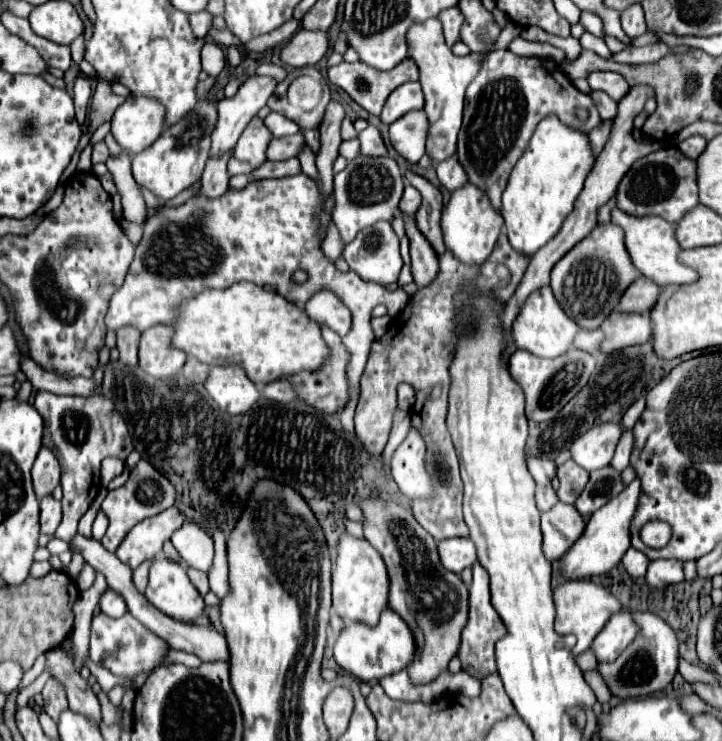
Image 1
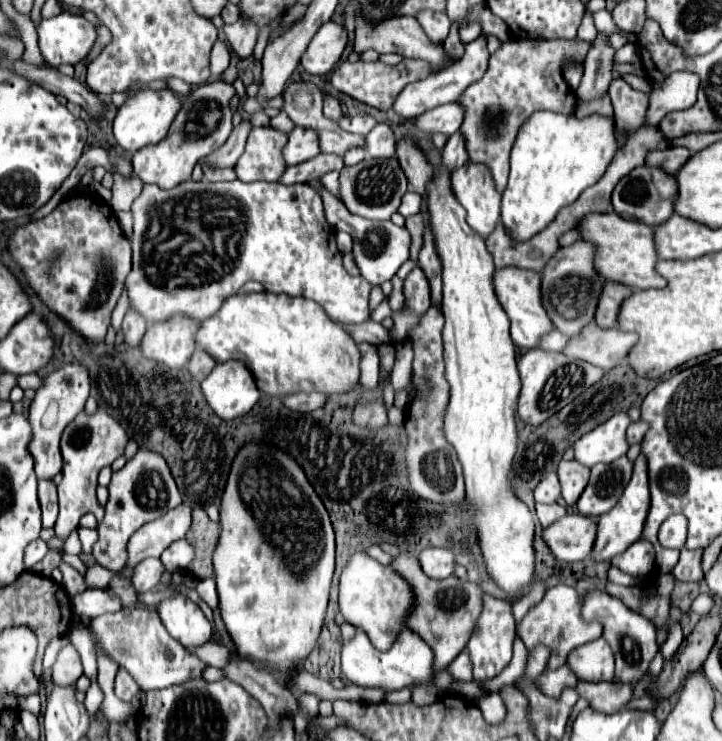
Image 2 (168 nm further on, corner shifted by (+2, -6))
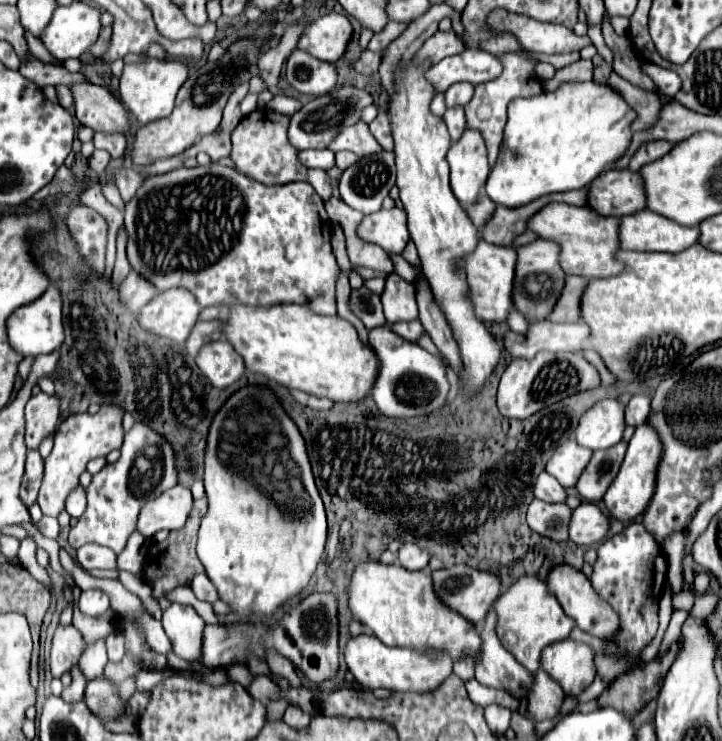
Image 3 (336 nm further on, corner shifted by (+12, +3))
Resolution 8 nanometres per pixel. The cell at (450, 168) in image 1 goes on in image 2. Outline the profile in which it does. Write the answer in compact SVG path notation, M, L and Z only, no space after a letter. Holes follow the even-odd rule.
M460 133L452 135L442 149L442 165L448 169L448 173L454 173L458 167L462 167L468 161L466 147L464 147L464 137Z

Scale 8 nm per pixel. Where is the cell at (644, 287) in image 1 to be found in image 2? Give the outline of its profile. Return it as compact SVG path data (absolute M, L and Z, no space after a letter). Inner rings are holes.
M606 283L604 291L600 295L600 303L598 303L598 311L596 311L596 323L600 327L616 327L618 321L618 311L622 307L622 303L630 297L632 289L622 285L622 283Z

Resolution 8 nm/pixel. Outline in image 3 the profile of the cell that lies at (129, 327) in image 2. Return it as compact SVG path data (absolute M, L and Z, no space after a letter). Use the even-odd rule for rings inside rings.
M130 270L120 286L120 300L132 312L140 312L140 308L148 304L156 294L158 290L152 290L152 284L144 282L144 278L140 278L134 270Z

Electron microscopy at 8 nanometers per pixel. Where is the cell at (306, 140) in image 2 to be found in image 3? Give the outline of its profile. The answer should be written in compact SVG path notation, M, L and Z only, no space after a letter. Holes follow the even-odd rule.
M354 86L332 90L324 96L318 96L314 100L306 102L292 116L288 138L290 138L292 146L296 146L298 150L328 148L328 142L332 142L332 138L336 138L336 134L340 134L340 130L362 120L362 110L370 104L372 104L372 94L368 94L366 90L360 90L360 88L354 88Z

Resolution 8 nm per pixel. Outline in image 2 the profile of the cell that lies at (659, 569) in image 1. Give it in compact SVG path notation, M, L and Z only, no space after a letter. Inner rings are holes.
M682 549L682 551L680 551L680 561L674 565L674 569L670 571L670 575L672 575L676 581L682 581L682 583L700 581L700 579L702 579L700 557L702 557L702 551Z

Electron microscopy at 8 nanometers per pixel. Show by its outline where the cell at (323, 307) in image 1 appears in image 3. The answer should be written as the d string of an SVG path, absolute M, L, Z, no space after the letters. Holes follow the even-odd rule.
M378 326L370 330L370 342L380 360L380 372L372 388L372 398L384 416L416 418L436 412L444 406L450 382L446 378L446 364L440 356L434 356L422 346L400 338L388 326Z

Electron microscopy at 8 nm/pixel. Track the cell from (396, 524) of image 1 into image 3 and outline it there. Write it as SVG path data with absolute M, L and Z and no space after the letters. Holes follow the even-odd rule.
M458 564L456 568L436 570L436 572L432 572L432 578L434 578L434 588L436 588L436 594L440 596L440 600L446 606L450 606L452 610L464 614L464 618L476 626L482 624L488 610L500 596L500 578L496 578L496 574L480 572L476 568L468 568L466 564Z

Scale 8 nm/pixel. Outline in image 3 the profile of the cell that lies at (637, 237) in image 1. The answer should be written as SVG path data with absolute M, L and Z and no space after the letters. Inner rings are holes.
M548 204L540 214L528 218L528 230L544 240L556 240L562 248L560 266L564 274L576 274L582 278L610 278L624 270L622 262L616 260L618 252L618 218L606 218L596 214L588 206L568 206L568 204Z

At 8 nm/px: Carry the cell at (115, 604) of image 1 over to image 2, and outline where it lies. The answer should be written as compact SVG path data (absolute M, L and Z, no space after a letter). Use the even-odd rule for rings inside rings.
M86 589L72 597L72 609L82 619L94 619L104 613L114 613L122 609L120 599L110 589Z

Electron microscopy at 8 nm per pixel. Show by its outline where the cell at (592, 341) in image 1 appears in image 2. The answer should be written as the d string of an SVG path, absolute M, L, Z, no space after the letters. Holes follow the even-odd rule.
M552 331L552 333L548 333L542 339L540 349L546 349L546 351L564 351L566 343L570 343L570 337L568 335L562 335L560 331Z

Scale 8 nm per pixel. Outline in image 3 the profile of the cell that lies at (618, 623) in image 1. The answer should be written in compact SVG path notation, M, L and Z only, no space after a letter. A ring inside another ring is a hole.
M570 638L554 642L542 654L542 670L562 686L564 694L576 696L596 678L594 650Z

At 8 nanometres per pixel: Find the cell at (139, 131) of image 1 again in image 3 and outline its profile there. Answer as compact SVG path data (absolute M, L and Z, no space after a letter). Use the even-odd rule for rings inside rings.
M146 58L144 62L126 64L120 78L120 96L138 124L166 118L174 110L174 98L188 78L188 64L180 58Z

